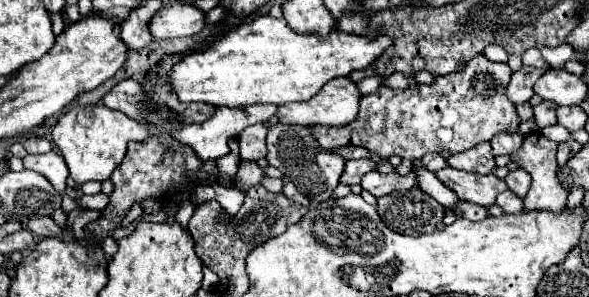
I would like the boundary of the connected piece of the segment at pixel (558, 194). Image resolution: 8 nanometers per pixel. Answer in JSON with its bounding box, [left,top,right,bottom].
[511,133,569,213]

